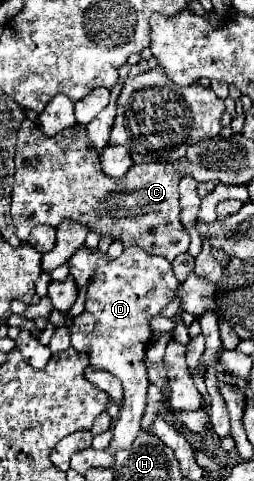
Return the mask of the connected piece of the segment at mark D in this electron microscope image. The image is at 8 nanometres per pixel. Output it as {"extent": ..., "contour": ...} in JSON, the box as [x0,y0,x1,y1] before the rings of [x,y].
{"extent":[69,246,179,454],"contour":[[[85,246],[69,260],[71,276],[77,286],[87,286],[85,312],[73,318],[71,346],[77,352],[85,352],[89,362],[113,372],[123,382],[123,404],[119,418],[113,422],[113,440],[109,444],[111,454],[125,450],[133,444],[141,430],[141,416],[145,410],[145,396],[149,388],[147,368],[143,364],[145,350],[151,342],[149,318],[157,316],[177,294],[179,282],[173,276],[171,262],[161,256],[141,252],[141,248],[125,248],[117,260],[109,260],[99,250],[89,252]]]}

